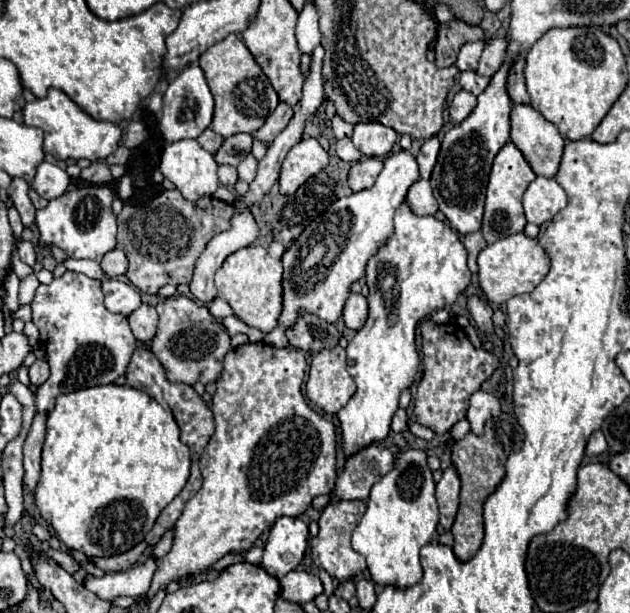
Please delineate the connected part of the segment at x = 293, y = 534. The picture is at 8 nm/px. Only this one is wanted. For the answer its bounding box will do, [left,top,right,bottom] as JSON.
[261,518,309,578]

